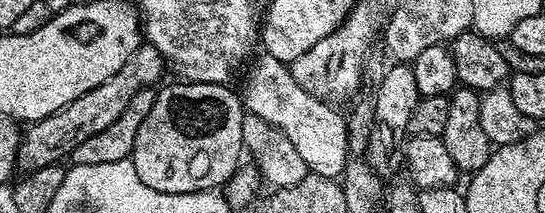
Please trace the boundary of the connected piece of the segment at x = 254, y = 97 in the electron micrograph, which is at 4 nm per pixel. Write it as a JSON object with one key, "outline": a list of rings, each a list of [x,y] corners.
{"outline":[[[264,53],[258,58],[254,65],[249,69],[240,96],[242,105],[247,114],[258,116],[273,126],[281,130],[289,137],[292,146],[302,156],[308,165],[309,172],[314,174],[339,178],[345,174],[346,164],[350,158],[350,152],[347,147],[347,125],[346,117],[339,114],[333,104],[327,101],[316,99],[310,92],[304,91],[296,79],[293,79],[289,66],[275,56]]]}

